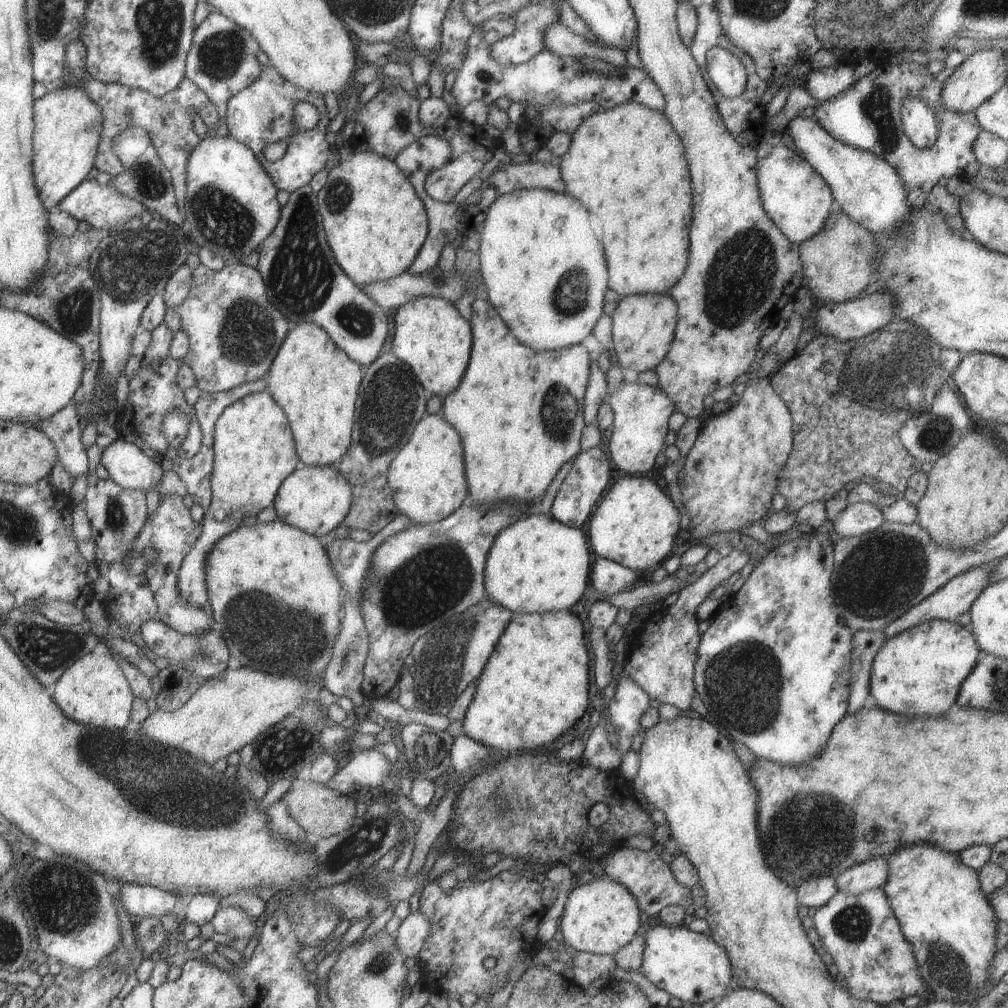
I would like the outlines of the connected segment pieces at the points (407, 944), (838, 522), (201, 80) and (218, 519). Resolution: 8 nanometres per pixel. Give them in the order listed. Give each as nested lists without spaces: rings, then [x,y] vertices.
[[[419,910],[410,913],[395,933],[395,943],[405,959],[417,957],[430,934],[430,921]]]
[[[850,503],[833,521],[833,529],[841,537],[853,537],[876,530],[884,524],[883,512],[872,503]]]
[[[211,10],[200,26],[196,27],[193,45],[187,54],[185,76],[201,88],[210,100],[213,100],[219,114],[219,119],[213,129],[203,121],[199,114],[195,115],[194,130],[201,139],[229,135],[227,102],[236,93],[248,88],[260,76],[263,66],[256,57],[260,49],[256,38],[250,32],[220,11]]]
[[[267,390],[243,396],[228,408],[225,408],[216,421],[214,431],[215,459],[211,476],[213,497],[204,515],[202,534],[185,556],[177,574],[177,587],[180,596],[189,605],[199,609],[203,609],[209,602],[205,566],[208,554],[210,554],[215,542],[219,541],[224,535],[229,535],[233,530],[240,528],[242,520],[247,516],[256,516],[265,508],[274,506],[280,485],[289,474],[292,474],[301,465],[288,417]]]

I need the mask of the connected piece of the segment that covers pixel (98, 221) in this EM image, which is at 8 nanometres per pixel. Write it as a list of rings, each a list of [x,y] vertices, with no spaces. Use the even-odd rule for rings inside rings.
[[[96,179],[82,181],[56,204],[56,208],[73,216],[78,222],[87,222],[94,229],[110,232],[123,229],[124,224],[133,218],[141,218],[146,210],[143,204],[120,194],[110,183],[103,185]]]

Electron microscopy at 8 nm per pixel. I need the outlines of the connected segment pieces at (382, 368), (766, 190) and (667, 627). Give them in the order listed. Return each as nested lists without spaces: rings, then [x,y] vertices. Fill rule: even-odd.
[[[381,353],[376,360],[363,367],[363,374],[351,443],[344,456],[333,464],[348,479],[353,492],[350,512],[336,527],[338,538],[348,537],[357,528],[376,534],[400,514],[387,479],[389,466],[412,436],[418,422],[427,414],[428,392],[417,379],[413,368],[394,353]]]
[[[764,131],[761,138],[755,144],[757,162],[757,183],[760,191],[760,198],[764,210],[768,216],[774,221],[774,224],[784,233],[784,236],[790,242],[799,245],[804,240],[808,240],[817,232],[821,231],[828,215],[836,207],[836,202],[833,200],[831,188],[826,184],[826,181],[815,168],[812,168],[808,161],[795,151],[791,149],[783,139],[782,134],[774,133],[772,131]]]
[[[732,549],[730,554],[720,559],[691,585],[686,585],[679,592],[677,602],[671,606],[652,611],[645,619],[637,622],[630,649],[622,650],[621,660],[624,672],[628,673],[647,693],[650,698],[659,700],[661,704],[676,706],[681,714],[691,712],[690,702],[697,694],[695,691],[695,662],[698,645],[701,641],[696,617],[696,608],[702,604],[714,588],[722,580],[726,580],[744,568],[749,561],[747,550]],[[625,651],[631,651],[628,662],[624,662]]]

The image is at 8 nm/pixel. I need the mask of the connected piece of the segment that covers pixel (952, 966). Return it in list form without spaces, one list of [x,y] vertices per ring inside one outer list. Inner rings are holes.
[[[920,843],[918,846],[911,846],[908,848],[900,848],[896,854],[887,856],[889,864],[889,877],[888,882],[883,886],[883,890],[886,896],[889,898],[892,910],[901,924],[902,932],[908,939],[908,942],[912,945],[915,959],[917,960],[920,974],[925,980],[925,986],[928,988],[928,992],[934,993],[936,1001],[959,1001],[960,1003],[966,1003],[967,1001],[973,1001],[977,1003],[989,990],[995,985],[995,982],[989,981],[989,970],[991,969],[994,955],[996,952],[996,934],[997,923],[999,918],[996,916],[994,907],[990,904],[989,898],[985,895],[985,892],[981,889],[979,883],[979,871],[966,866],[961,860],[959,853],[952,853],[945,851],[936,845],[930,845],[928,843]]]

